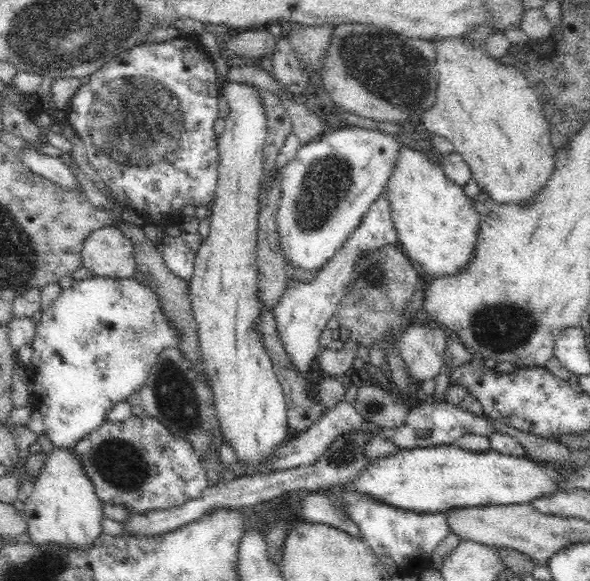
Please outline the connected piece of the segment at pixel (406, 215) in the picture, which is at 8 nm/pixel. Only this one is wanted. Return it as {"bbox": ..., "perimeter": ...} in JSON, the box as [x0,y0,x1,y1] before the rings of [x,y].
{"bbox":[387,146,481,280],"perimeter":[[[406,146],[387,181],[391,216],[409,261],[417,262],[433,280],[463,274],[472,263],[479,242],[481,216],[462,186],[449,181],[442,167],[420,149]]]}

